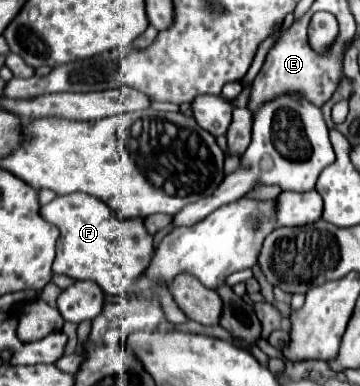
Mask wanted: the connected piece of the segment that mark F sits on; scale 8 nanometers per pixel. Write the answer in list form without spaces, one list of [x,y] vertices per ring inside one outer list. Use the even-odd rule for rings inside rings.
[[[83,192],[51,200],[41,206],[41,216],[61,232],[53,262],[55,274],[67,274],[73,280],[93,280],[103,288],[103,292],[119,296],[149,288],[143,272],[153,256],[153,236],[145,230],[141,218],[121,222],[103,200]]]

